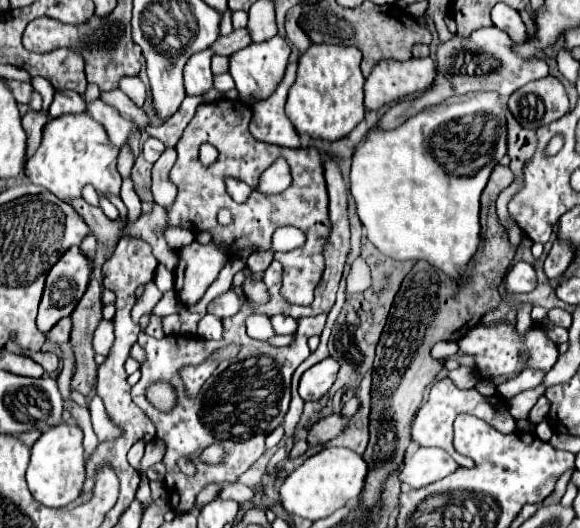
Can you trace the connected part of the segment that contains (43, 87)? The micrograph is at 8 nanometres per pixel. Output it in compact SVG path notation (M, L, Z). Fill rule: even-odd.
M34 77L32 79L32 87L42 95L44 103L42 103L42 109L48 109L48 105L52 103L52 85L46 81L46 79L40 79L40 77Z

